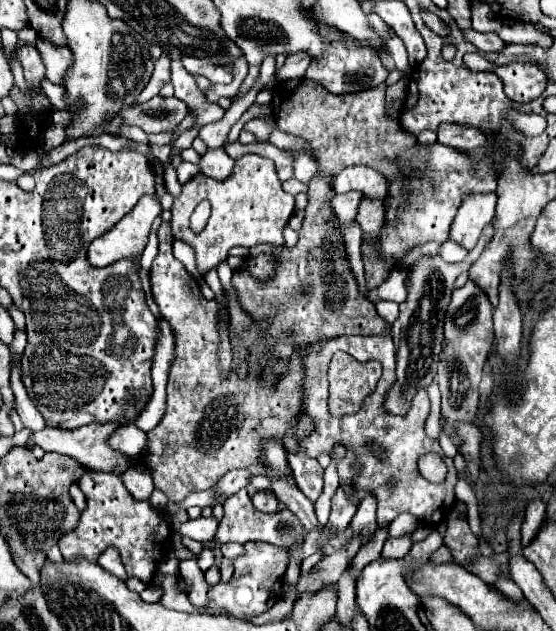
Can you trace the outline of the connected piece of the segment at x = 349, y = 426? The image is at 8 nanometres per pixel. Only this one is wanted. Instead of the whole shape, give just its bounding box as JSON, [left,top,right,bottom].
[301,335,457,527]

